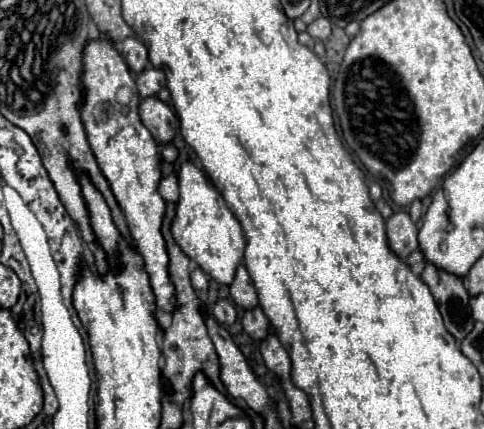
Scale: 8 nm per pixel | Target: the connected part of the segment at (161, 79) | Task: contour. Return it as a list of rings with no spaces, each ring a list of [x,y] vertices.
[[[146,68],[142,74],[136,76],[136,86],[142,98],[156,96],[164,84],[166,84],[166,76],[158,68]]]

